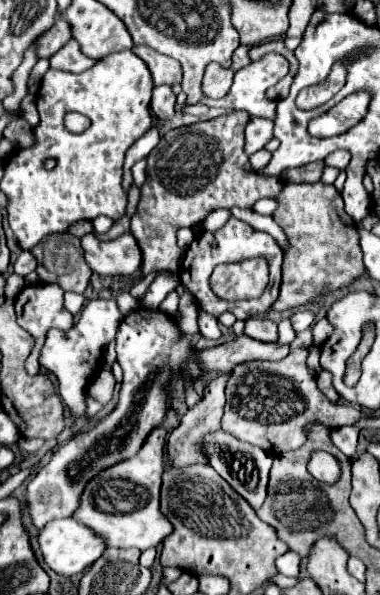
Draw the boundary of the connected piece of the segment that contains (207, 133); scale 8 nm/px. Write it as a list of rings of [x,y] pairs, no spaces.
[[[232,111],[210,121],[172,129],[162,135],[160,143],[148,155],[146,183],[142,187],[138,211],[132,217],[132,235],[142,249],[142,277],[154,271],[178,271],[185,254],[176,242],[176,231],[180,227],[194,227],[202,223],[208,213],[220,207],[250,209],[258,199],[276,197],[282,191],[280,177],[264,177],[252,171],[248,163],[248,155],[244,153],[244,127],[248,125],[248,121],[250,115],[246,111]]]

